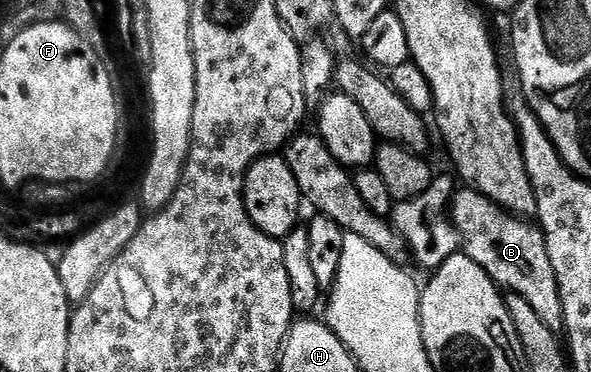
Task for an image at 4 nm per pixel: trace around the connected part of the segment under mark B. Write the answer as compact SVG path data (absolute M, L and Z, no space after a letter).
M460 188L452 195L450 207L452 222L460 234L463 253L478 264L497 286L522 296L534 313L542 319L546 328L560 332L564 328L562 296L558 292L558 280L554 276L554 264L546 252L544 231L539 225L503 210L476 190Z

